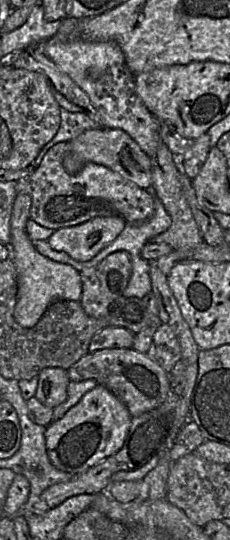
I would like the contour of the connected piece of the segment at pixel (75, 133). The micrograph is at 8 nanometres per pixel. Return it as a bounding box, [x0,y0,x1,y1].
[33,108,102,167]

